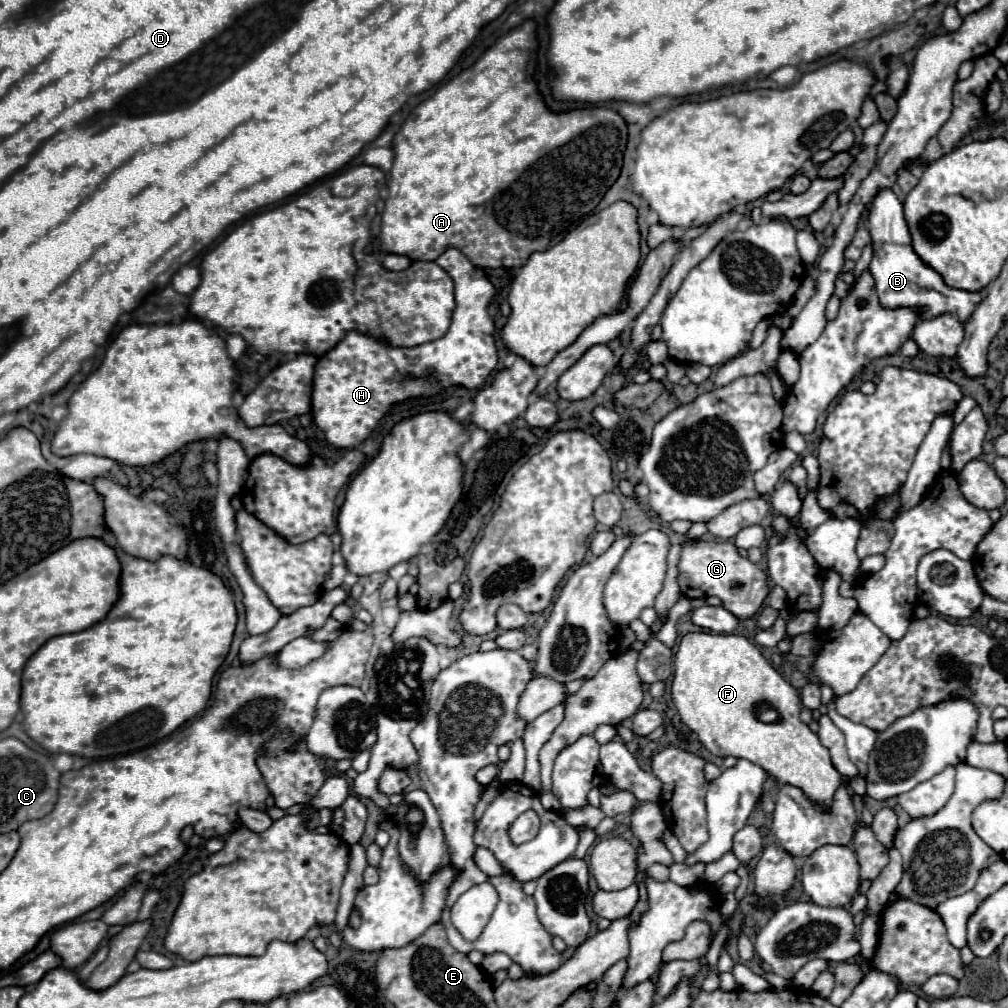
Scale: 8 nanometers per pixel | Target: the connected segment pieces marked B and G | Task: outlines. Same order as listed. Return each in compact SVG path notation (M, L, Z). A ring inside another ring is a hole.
M883 190L875 196L875 200L871 202L871 210L869 210L869 232L873 238L873 260L869 264L869 272L875 280L875 294L879 298L879 304L883 308L895 310L895 308L913 308L919 316L919 320L929 320L931 316L937 314L945 314L945 312L953 312L959 316L961 322L965 322L965 318L969 318L969 314L973 314L977 302L981 300L979 292L965 292L965 290L953 290L949 286L945 286L943 278L931 270L929 266L925 266L917 254L913 254L911 242L909 242L909 228L905 226L905 218L903 218L903 204L897 200L897 196L891 190ZM919 292L939 292L941 296L945 296L945 306L937 306L931 302L925 302L923 296L919 300Z
M687 540L683 542L683 550L679 556L679 588L687 598L703 598L717 596L723 606L735 614L739 620L751 618L765 602L769 594L767 574L757 568L749 558L737 554L737 546L733 542L715 542L715 540Z

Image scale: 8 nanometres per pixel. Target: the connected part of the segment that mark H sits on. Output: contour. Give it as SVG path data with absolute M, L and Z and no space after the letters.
M447 248L435 262L449 272L455 284L457 306L447 336L413 348L397 348L381 338L353 330L319 358L313 378L313 418L325 432L327 442L335 448L359 446L395 402L431 396L453 384L479 388L495 370L495 322L489 316L489 302L495 296L495 286L485 276L483 268L473 266L457 248Z

